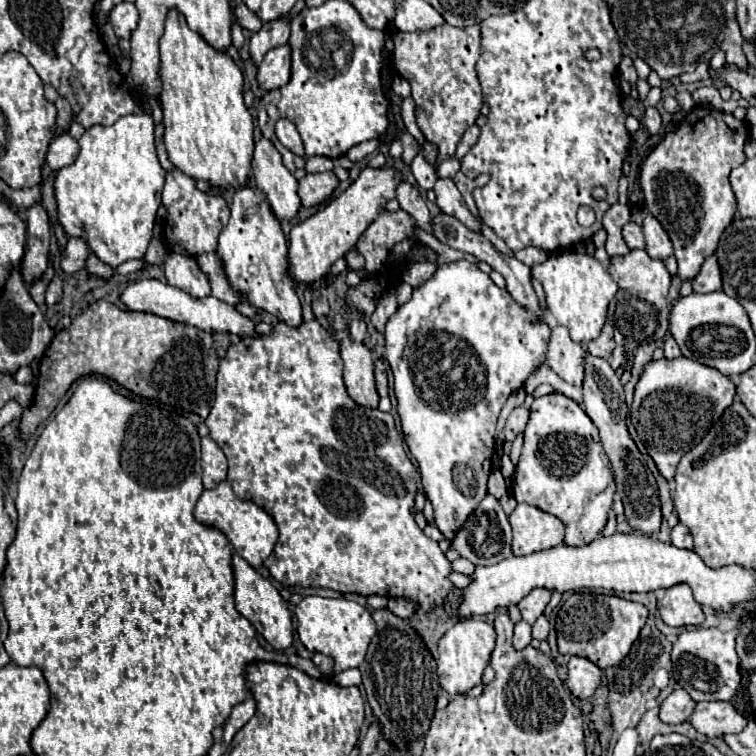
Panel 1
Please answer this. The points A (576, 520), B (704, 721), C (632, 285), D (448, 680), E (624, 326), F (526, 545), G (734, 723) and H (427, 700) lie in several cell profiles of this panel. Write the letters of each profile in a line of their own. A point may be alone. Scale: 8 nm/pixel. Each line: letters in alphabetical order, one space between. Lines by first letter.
A
B G
C E
D
F
H

